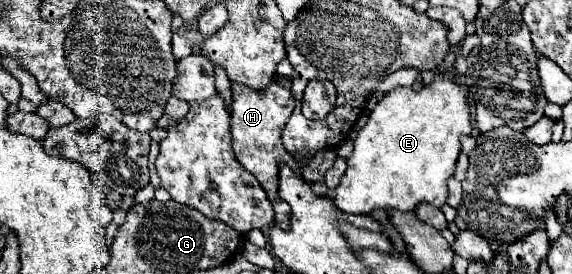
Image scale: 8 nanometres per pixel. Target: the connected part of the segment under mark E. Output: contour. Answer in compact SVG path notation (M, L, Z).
M435 74L435 78L431 80L431 84L425 84L421 88L417 86L397 86L393 90L389 90L377 104L375 108L371 110L369 114L369 120L367 120L367 126L363 130L359 130L357 134L357 140L355 140L355 150L351 154L351 158L347 160L347 170L345 170L345 176L341 178L339 186L335 188L333 192L333 202L339 210L343 212L349 212L349 214L367 214L367 212L373 212L375 208L397 208L397 210L403 210L403 212L409 212L409 210L415 210L415 206L419 202L429 202L433 206L441 206L445 204L447 200L447 178L453 176L455 172L455 162L457 162L457 156L461 154L461 144L459 144L459 138L461 134L471 134L473 126L471 126L471 112L469 112L469 104L467 104L467 88L463 84L457 84L455 80L449 80L445 78L443 74Z

